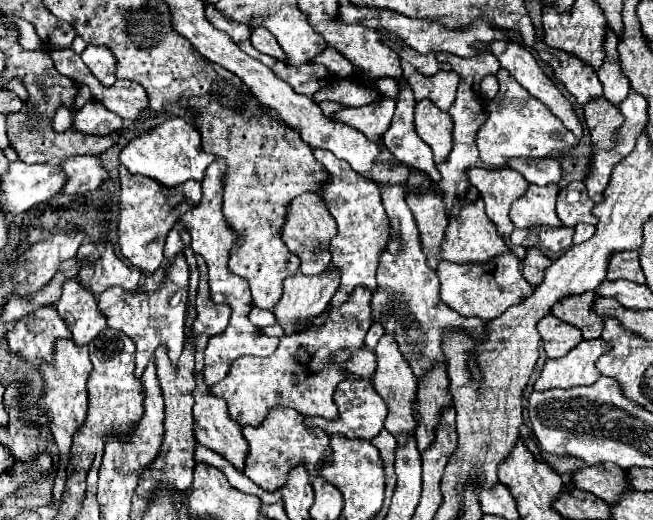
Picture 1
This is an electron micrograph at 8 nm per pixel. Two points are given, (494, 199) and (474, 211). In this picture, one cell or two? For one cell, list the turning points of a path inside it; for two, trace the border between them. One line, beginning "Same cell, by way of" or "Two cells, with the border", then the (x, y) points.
Two cells, with the border (479, 197), (482, 197), (482, 200), (485, 204), (486, 214), (488, 215), (488, 218), (496, 225), (498, 234), (503, 239), (507, 240)

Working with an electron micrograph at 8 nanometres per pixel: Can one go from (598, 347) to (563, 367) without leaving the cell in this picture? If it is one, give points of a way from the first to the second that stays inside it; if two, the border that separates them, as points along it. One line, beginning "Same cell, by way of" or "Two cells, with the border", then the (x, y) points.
Same cell, by way of (582, 361)

